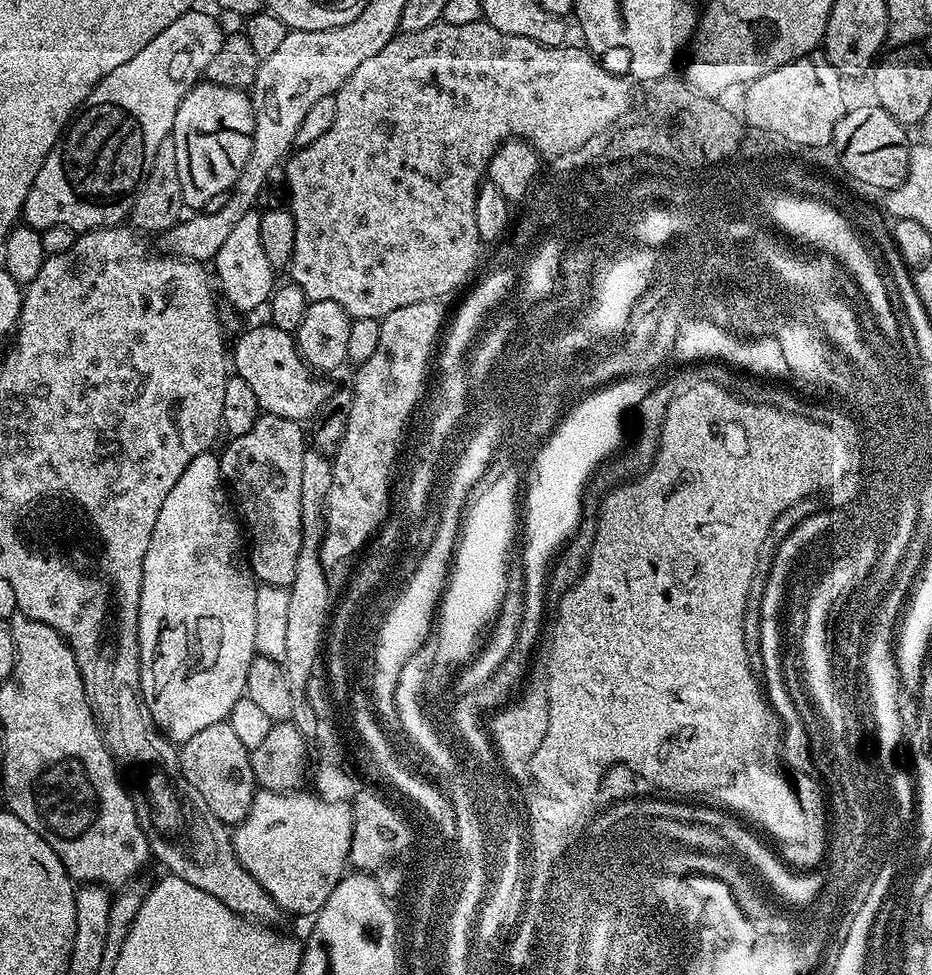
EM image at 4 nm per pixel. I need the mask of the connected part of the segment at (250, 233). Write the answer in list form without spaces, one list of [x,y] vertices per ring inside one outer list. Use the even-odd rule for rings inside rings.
[[[259,211],[246,213],[236,223],[234,231],[226,237],[226,242],[222,242],[222,250],[218,250],[214,267],[214,280],[219,291],[220,288],[224,291],[225,298],[238,311],[252,312],[255,308],[263,309],[267,305],[274,291],[274,269],[270,258],[266,258],[266,250],[262,250],[262,222]]]

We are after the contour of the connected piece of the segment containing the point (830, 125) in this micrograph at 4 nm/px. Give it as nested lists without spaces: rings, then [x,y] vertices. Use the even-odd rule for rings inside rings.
[[[809,54],[791,60],[770,74],[762,74],[756,86],[748,85],[748,112],[756,124],[775,128],[781,141],[801,144],[804,148],[820,148],[833,143],[834,126],[845,114],[842,74],[823,55]]]

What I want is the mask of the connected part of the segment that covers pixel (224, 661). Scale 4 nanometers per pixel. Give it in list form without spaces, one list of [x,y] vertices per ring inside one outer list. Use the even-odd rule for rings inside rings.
[[[212,450],[198,454],[198,458],[194,458],[194,462],[186,466],[186,470],[182,470],[182,478],[174,482],[170,494],[166,494],[166,502],[162,502],[162,510],[158,510],[158,522],[154,522],[154,534],[150,534],[150,546],[146,546],[146,558],[142,562],[142,594],[138,614],[140,689],[157,729],[173,742],[189,740],[194,738],[194,734],[198,734],[198,730],[206,730],[206,726],[214,726],[227,721],[230,710],[234,710],[234,702],[245,699],[247,674],[252,660],[258,655],[254,638],[254,598],[258,581],[252,575],[246,555],[246,540],[242,535],[241,525],[234,519],[234,508],[225,488],[225,481],[220,475],[219,455]]]

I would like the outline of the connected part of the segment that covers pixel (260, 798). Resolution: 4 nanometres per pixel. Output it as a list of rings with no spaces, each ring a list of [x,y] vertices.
[[[257,791],[255,798],[252,800],[250,810],[246,814],[246,818],[235,825],[231,829],[231,833],[234,854],[238,854],[238,862],[242,862],[242,866],[254,877],[258,882],[258,886],[262,886],[262,890],[266,890],[266,894],[270,894],[270,898],[274,898],[274,902],[280,907],[281,913],[288,914],[288,912],[293,912],[296,916],[308,916],[307,918],[312,918],[320,911],[320,907],[326,902],[326,898],[330,898],[330,894],[334,890],[334,886],[339,882],[340,877],[349,871],[350,861],[348,855],[350,854],[350,842],[352,841],[352,809],[345,801],[326,800],[317,794],[313,794],[311,791],[309,791],[310,793],[304,791]]]

